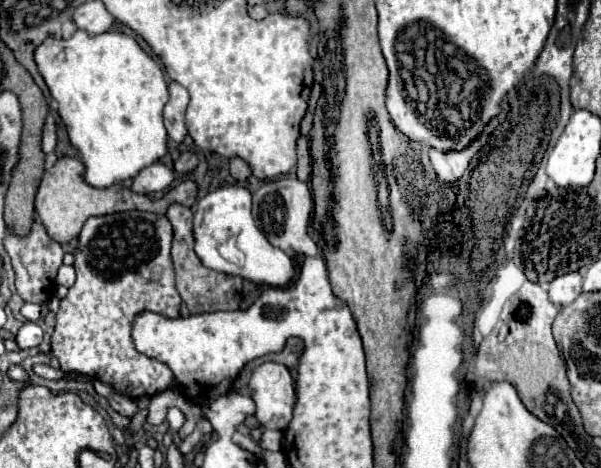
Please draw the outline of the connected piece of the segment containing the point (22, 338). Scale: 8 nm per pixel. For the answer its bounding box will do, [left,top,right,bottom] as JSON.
[17,321,41,349]

